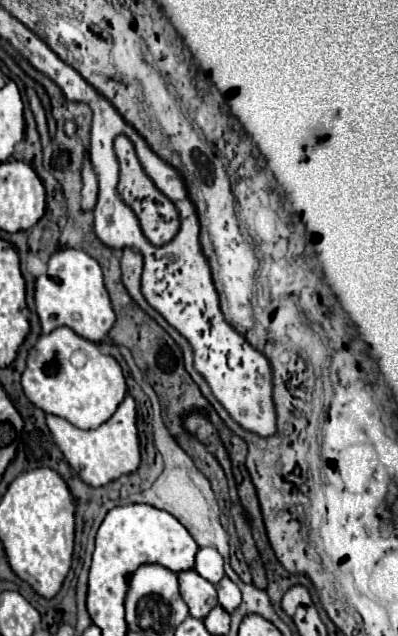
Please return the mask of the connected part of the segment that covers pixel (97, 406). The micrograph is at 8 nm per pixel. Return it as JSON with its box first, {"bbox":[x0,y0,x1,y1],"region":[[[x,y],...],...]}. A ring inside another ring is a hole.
{"bbox":[22,327,126,429],"region":[[[58,327],[48,335],[40,335],[38,343],[28,353],[28,365],[26,365],[26,371],[22,373],[22,389],[26,397],[44,413],[58,415],[80,429],[96,429],[98,425],[108,421],[112,413],[118,409],[118,405],[122,403],[122,399],[126,397],[126,381],[118,361],[110,355],[100,353],[96,343],[86,341],[84,337],[80,337],[68,327]],[[78,353],[82,355],[80,363],[74,361]]]}

